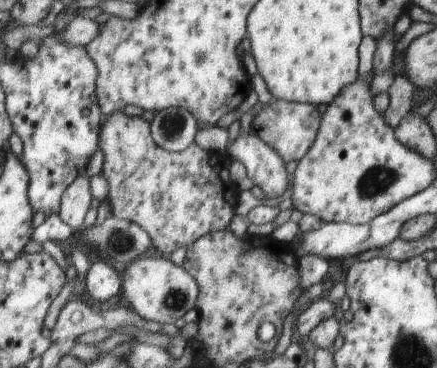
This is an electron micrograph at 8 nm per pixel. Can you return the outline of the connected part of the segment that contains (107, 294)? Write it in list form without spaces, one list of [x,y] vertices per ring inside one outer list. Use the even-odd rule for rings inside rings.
[[[94,259],[85,276],[85,287],[88,299],[92,302],[108,301],[110,297],[120,293],[120,285],[124,285],[124,280],[120,275],[104,261]]]

